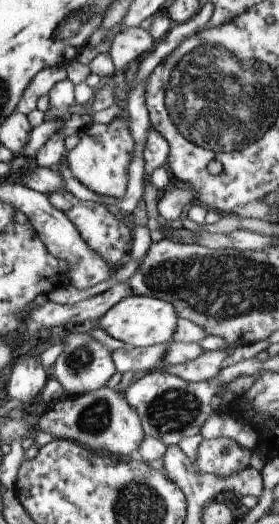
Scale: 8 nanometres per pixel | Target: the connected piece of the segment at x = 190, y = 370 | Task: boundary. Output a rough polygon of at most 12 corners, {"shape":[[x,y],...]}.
{"shape":[[234,348],[203,350],[186,364],[160,369],[188,382],[211,381],[218,376],[224,358]]}

